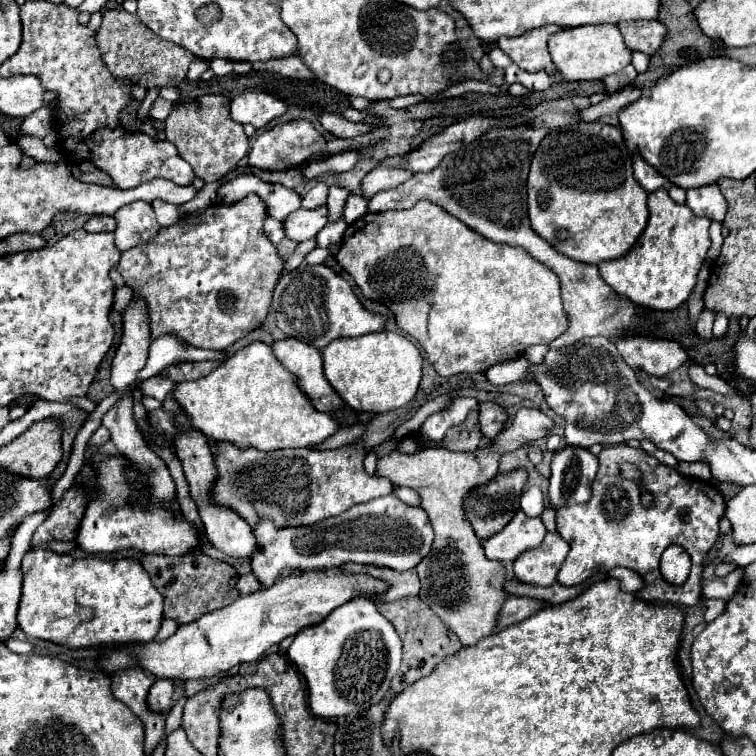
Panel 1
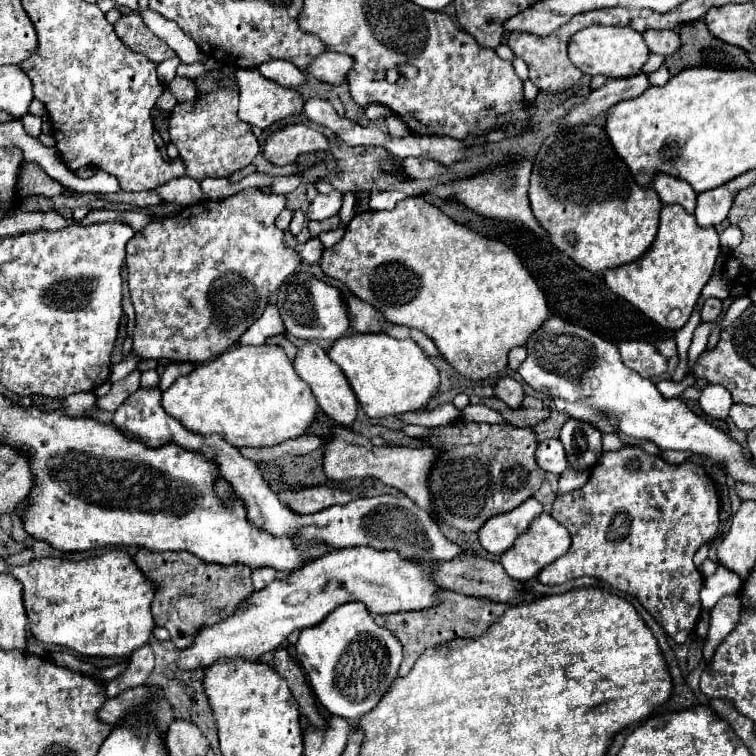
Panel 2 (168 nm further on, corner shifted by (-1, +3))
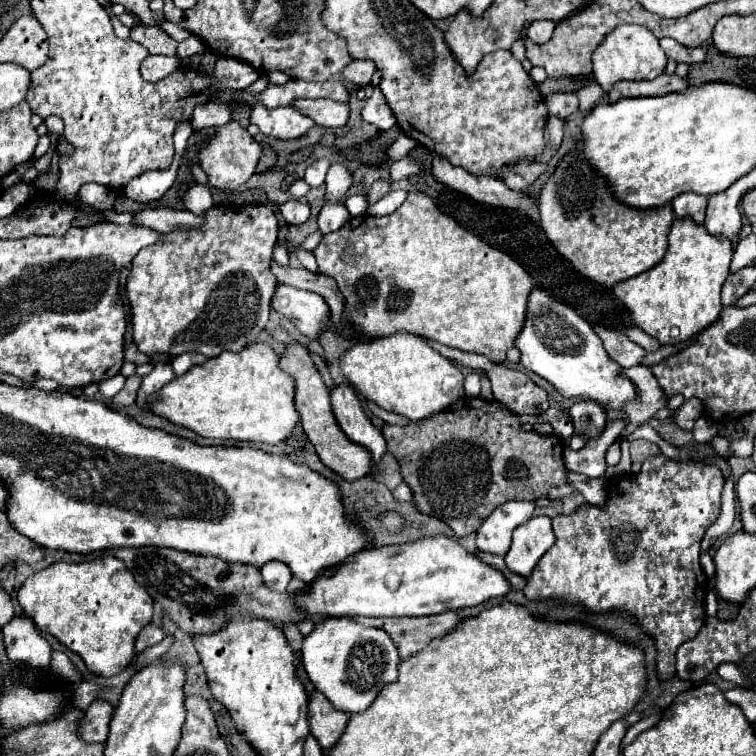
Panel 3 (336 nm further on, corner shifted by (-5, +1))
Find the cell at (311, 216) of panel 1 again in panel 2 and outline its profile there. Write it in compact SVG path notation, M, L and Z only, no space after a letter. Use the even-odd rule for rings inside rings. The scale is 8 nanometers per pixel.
M333 190L333 192L329 192L329 194L319 194L313 202L311 202L311 206L309 206L309 210L307 210L307 218L309 220L327 220L327 218L331 218L331 216L335 216L337 212L339 212L339 208L341 208L341 192L337 192L337 190Z

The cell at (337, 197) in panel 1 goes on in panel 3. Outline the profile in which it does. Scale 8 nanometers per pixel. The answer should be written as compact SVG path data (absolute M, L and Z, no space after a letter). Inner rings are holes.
M317 160L317 162L313 162L307 168L307 172L305 172L305 182L309 186L323 186L327 170L329 170L329 160Z

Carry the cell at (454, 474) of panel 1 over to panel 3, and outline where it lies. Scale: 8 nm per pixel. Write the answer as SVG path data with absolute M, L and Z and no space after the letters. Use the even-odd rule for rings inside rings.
M285 346L285 352L281 356L281 368L295 378L297 382L297 390L295 390L295 406L299 410L299 418L301 418L301 426L309 438L309 442L315 446L321 462L331 468L335 474L339 474L343 480L347 482L355 482L359 478L369 476L371 468L373 468L373 456L367 448L351 442L343 430L339 428L331 406L329 406L329 392L327 386L321 380L321 374L317 372L313 360L309 358L309 352L305 346Z

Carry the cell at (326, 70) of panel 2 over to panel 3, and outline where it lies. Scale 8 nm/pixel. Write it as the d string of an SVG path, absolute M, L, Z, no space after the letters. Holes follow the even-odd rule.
M351 60L343 70L341 70L341 78L347 84L369 84L371 76L375 72L375 66L369 60Z

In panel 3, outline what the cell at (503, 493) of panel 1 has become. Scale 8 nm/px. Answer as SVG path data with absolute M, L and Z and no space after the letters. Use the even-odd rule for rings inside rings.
M463 396L461 402L449 406L435 416L409 426L383 426L383 436L387 440L387 450L395 454L401 464L403 480L411 486L415 494L417 510L445 522L455 538L467 538L477 532L481 522L501 504L509 500L537 500L541 496L561 498L573 494L575 490L565 482L563 464L563 442L559 436L541 436L535 432L523 432L519 422L495 402L485 402L483 398Z

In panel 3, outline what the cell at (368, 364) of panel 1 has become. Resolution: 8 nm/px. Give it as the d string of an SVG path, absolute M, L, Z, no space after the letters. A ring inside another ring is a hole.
M397 332L375 340L359 340L341 356L339 366L347 382L355 386L365 400L375 402L389 412L403 414L409 420L423 420L465 396L461 370L427 346L421 336L409 332Z

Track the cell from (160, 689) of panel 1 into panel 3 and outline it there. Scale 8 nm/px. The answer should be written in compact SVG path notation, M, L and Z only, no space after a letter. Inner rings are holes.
M95 700L85 710L85 722L81 724L81 738L85 736L85 742L105 742L113 710L115 706L109 704L107 700Z

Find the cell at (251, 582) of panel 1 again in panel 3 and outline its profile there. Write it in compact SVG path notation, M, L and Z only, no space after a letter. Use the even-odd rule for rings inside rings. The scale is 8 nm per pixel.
M269 562L261 568L263 574L263 584L273 590L273 592L285 592L289 580L291 580L291 570L283 562Z

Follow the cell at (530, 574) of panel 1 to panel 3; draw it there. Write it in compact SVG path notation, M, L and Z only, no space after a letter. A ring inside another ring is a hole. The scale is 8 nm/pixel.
M533 516L513 532L513 542L505 554L505 564L511 572L529 578L541 556L555 544L551 518Z

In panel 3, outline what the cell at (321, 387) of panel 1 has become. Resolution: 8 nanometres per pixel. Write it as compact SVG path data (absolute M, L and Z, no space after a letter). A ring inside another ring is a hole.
M343 382L343 384L329 388L329 396L331 396L333 414L335 414L341 430L353 442L369 448L375 462L379 462L383 452L385 452L385 440L383 440L381 430L377 430L371 424L371 420L367 418L367 414L363 412L363 407L359 404L360 399L355 394L355 390L347 382ZM339 398L345 398L345 400L339 400Z

